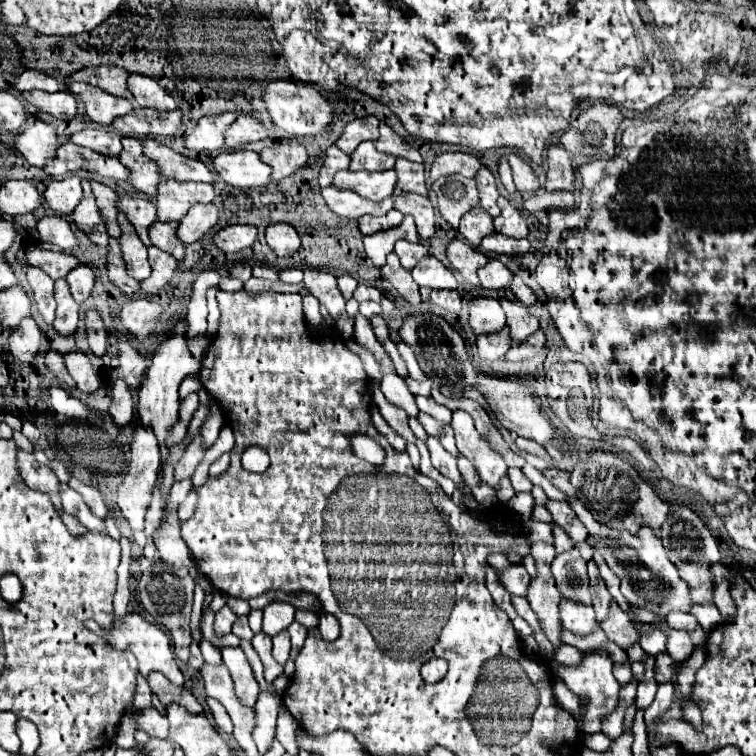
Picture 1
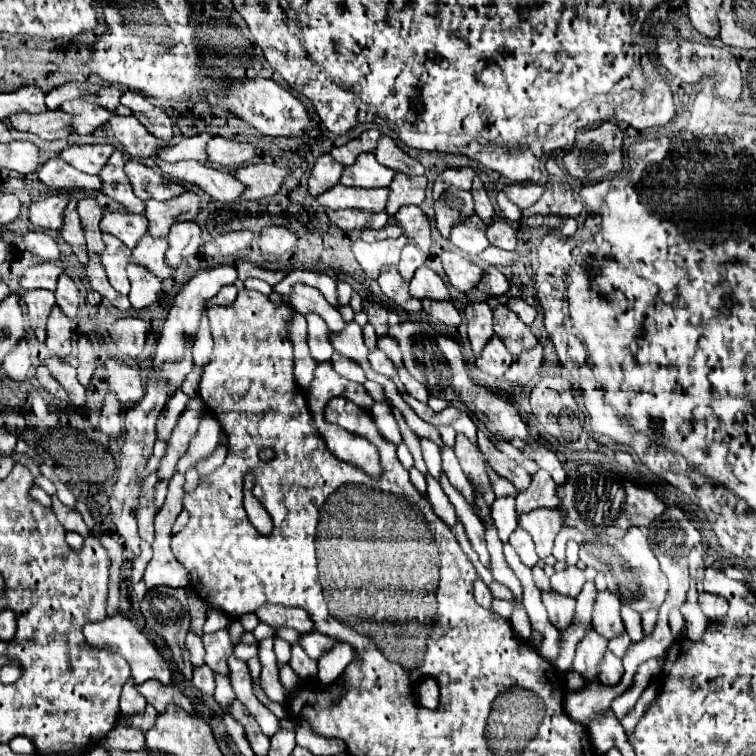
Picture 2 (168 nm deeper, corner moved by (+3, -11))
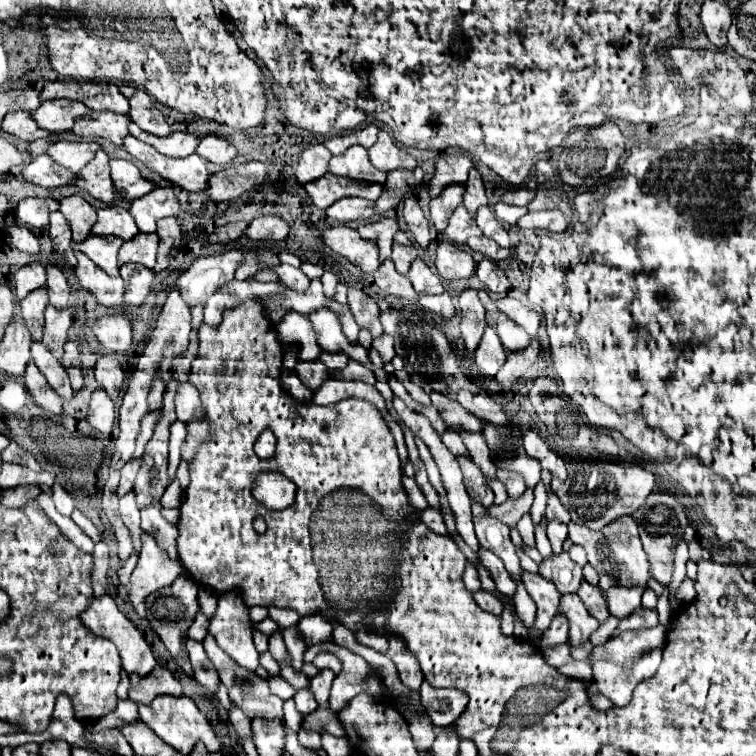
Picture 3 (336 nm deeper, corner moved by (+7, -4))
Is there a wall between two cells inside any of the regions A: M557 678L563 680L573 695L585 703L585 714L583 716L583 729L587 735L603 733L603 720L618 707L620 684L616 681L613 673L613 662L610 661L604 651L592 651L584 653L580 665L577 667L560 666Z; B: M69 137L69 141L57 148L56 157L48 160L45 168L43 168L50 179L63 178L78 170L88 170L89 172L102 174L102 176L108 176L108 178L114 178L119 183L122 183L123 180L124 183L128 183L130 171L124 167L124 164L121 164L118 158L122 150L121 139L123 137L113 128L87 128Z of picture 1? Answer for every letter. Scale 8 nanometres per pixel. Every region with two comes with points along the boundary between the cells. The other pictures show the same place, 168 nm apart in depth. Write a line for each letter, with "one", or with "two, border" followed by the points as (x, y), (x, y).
A: one
B: two, border (69, 141), (106, 155), (117, 157)

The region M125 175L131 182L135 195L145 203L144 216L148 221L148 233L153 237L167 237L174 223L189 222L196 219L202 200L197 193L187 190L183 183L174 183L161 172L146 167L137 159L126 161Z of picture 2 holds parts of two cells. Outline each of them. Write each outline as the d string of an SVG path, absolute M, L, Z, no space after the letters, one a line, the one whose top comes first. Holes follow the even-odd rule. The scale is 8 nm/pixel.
M137 159L126 161L124 171L131 182L133 192L142 201L167 201L187 190L183 183L174 183L171 178L152 167L146 167Z
M191 190L167 201L148 199L144 201L144 216L148 221L148 233L153 237L167 237L174 223L196 219L202 200Z

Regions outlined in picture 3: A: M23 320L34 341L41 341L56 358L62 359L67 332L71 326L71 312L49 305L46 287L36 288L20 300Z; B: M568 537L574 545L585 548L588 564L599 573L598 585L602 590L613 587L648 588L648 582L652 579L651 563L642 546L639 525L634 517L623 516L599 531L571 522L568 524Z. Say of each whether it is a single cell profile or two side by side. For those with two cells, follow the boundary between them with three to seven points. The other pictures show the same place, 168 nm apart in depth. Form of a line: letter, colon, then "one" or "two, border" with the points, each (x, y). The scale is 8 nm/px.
A: two, border (48, 304), (43, 313), (44, 324), (41, 340)
B: one

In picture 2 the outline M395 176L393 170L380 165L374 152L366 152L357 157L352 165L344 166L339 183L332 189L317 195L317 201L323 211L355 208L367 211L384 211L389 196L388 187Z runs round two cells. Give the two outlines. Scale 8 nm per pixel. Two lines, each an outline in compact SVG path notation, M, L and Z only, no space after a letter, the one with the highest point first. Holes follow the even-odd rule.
M366 152L352 165L344 166L339 183L362 189L388 188L393 176L395 172L380 165L374 152Z
M337 183L316 198L323 211L355 208L378 212L384 211L389 192L388 188L362 189Z

